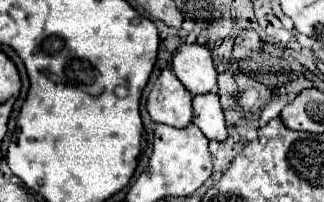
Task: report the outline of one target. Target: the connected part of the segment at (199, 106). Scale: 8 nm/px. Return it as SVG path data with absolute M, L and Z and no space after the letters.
M216 93L196 95L192 99L194 105L194 119L192 123L214 141L224 141L228 137L226 125L224 125L224 113L220 107L220 97Z

